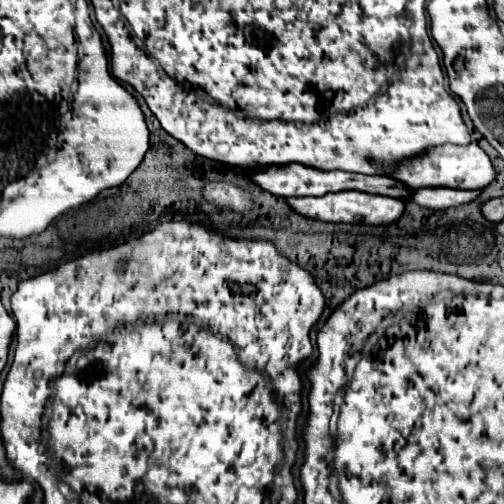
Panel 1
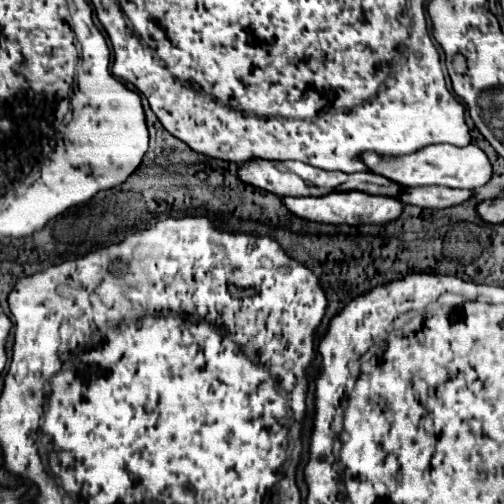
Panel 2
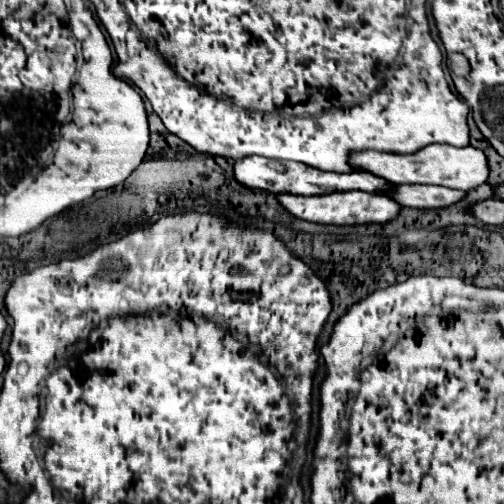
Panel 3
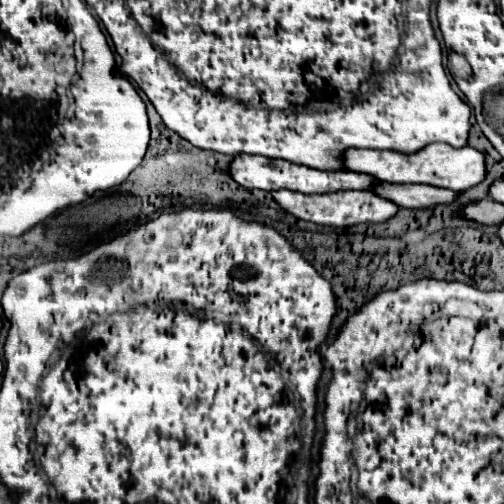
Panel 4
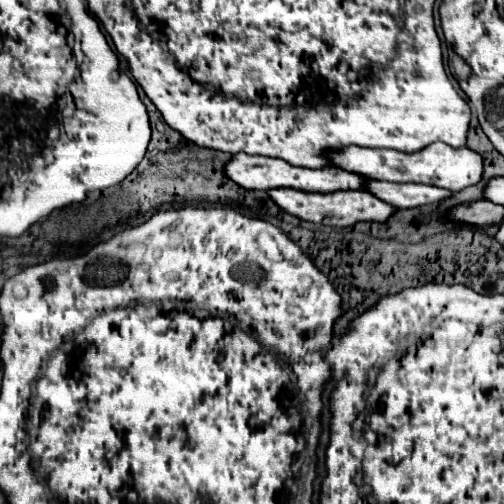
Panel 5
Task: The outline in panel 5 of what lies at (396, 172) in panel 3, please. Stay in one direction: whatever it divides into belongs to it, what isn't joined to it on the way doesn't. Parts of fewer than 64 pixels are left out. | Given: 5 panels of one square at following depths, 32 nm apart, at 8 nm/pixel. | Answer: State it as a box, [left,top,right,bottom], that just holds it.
[330,142,484,192]

